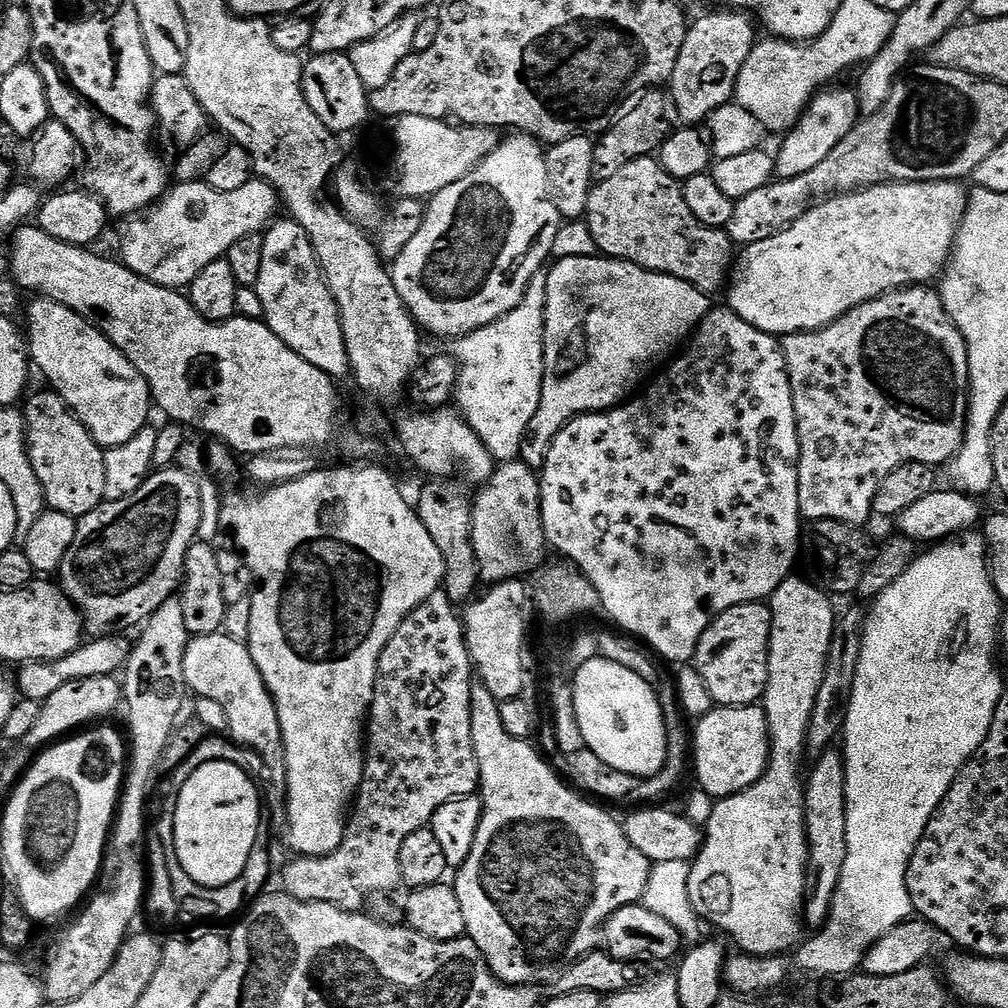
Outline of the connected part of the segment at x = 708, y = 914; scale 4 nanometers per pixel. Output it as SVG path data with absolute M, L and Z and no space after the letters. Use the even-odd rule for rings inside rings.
M793 574L789 576L787 580L783 580L778 586L778 590L773 592L770 597L770 607L772 610L772 629L770 630L770 646L768 647L768 685L766 686L766 690L764 691L764 695L762 697L762 707L764 709L764 713L766 714L766 718L768 719L768 769L762 774L762 778L758 778L758 782L754 782L754 786L750 786L746 790L742 790L733 796L726 796L717 799L715 803L713 803L710 818L702 828L702 843L700 846L700 853L697 854L695 860L691 861L690 878L688 879L688 893L690 894L690 902L694 906L694 910L696 911L697 916L700 917L701 921L708 923L709 920L709 922L712 923L714 927L721 928L721 930L724 931L725 934L728 935L729 938L732 939L738 947L740 947L737 949L739 949L741 953L747 954L749 956L780 956L781 954L785 954L784 952L789 951L788 953L791 953L793 949L795 949L797 945L801 943L802 937L806 932L806 925L804 923L804 887L808 884L808 831L804 825L805 781L802 779L802 772L800 776L800 763L803 762L804 756L806 757L806 739L808 736L808 723L810 722L810 710L814 710L814 698L818 698L818 686L822 686L822 674L826 674L826 654L830 650L830 638L836 629L838 612L835 612L835 610L832 609L832 604L830 601L828 601L828 599L830 599L829 593L825 591L823 587L817 586L811 579L808 578L805 578L805 580L799 580L798 576L799 575Z

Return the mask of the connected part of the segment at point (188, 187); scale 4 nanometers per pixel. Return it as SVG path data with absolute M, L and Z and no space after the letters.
M259 178L248 180L239 190L225 192L214 190L207 182L173 183L150 211L119 221L118 259L150 282L164 288L187 289L210 262L225 259L234 242L263 233L281 204L275 188Z

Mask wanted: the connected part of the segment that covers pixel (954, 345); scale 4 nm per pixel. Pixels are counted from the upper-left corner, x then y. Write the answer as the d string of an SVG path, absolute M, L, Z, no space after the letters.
M913 286L910 288L900 288L897 292L887 292L884 296L874 298L870 302L866 302L862 306L858 306L854 310L850 310L842 318L838 318L834 323L820 328L817 332L795 332L789 336L783 337L782 351L784 353L784 365L788 368L788 377L790 378L790 390L794 398L794 414L796 415L796 429L798 430L798 442L800 443L800 465L798 466L798 506L800 507L800 515L805 521L813 520L837 520L843 524L855 524L857 526L867 525L868 519L873 519L872 499L878 490L880 481L886 479L896 468L901 468L907 464L914 462L922 462L923 464L931 464L939 466L939 464L947 465L952 457L960 451L962 442L964 441L964 426L968 423L968 351L966 344L962 338L962 334L954 326L954 322L946 314L944 303L940 300L939 291L933 290L928 286Z

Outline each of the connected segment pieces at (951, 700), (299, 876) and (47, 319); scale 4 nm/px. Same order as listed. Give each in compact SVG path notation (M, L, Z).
M969 530L921 551L910 567L898 579L890 582L890 586L886 586L886 590L882 590L880 596L871 601L866 612L864 627L860 633L861 650L858 654L858 668L854 674L854 684L848 699L842 733L842 744L844 740L842 751L846 772L846 862L840 871L840 881L832 899L832 909L828 915L827 924L812 934L812 937L809 935L795 949L796 964L802 971L809 972L812 976L836 976L832 978L843 978L855 973L863 965L864 954L870 950L870 946L874 946L874 942L878 942L878 938L890 934L890 930L894 930L913 915L912 899L906 886L906 870L910 858L914 854L930 818L936 813L937 806L946 798L954 778L960 773L960 768L975 754L978 746L982 746L992 725L994 710L1006 691L1006 684L1000 677L1000 672L996 669L995 664L1001 611L1001 598L994 590L988 573L988 556L984 553L984 537L976 530Z
M437 590L426 598L415 610L400 623L398 630L386 642L382 654L378 658L376 667L376 685L372 695L372 706L370 715L366 720L366 747L364 750L364 777L360 783L360 791L356 794L356 799L350 809L344 826L344 837L342 842L330 854L325 856L296 856L284 868L280 880L284 883L283 891L295 900L302 902L322 902L323 904L333 904L344 912L360 912L363 904L371 896L384 896L387 892L392 892L395 888L401 887L400 867L398 858L402 854L402 842L414 834L414 830L427 828L432 823L434 814L438 806L446 806L446 802L451 800L465 799L479 789L480 786L480 767L474 754L474 744L470 734L470 702L472 701L472 685L474 683L474 669L472 659L468 653L468 644L464 640L464 626L461 617L456 616L457 609L450 602L450 598L442 590Z
M47 298L33 301L28 308L28 332L26 328L31 363L40 367L41 374L52 383L51 391L68 403L101 448L130 442L149 423L148 411L154 408L146 378L85 317Z

